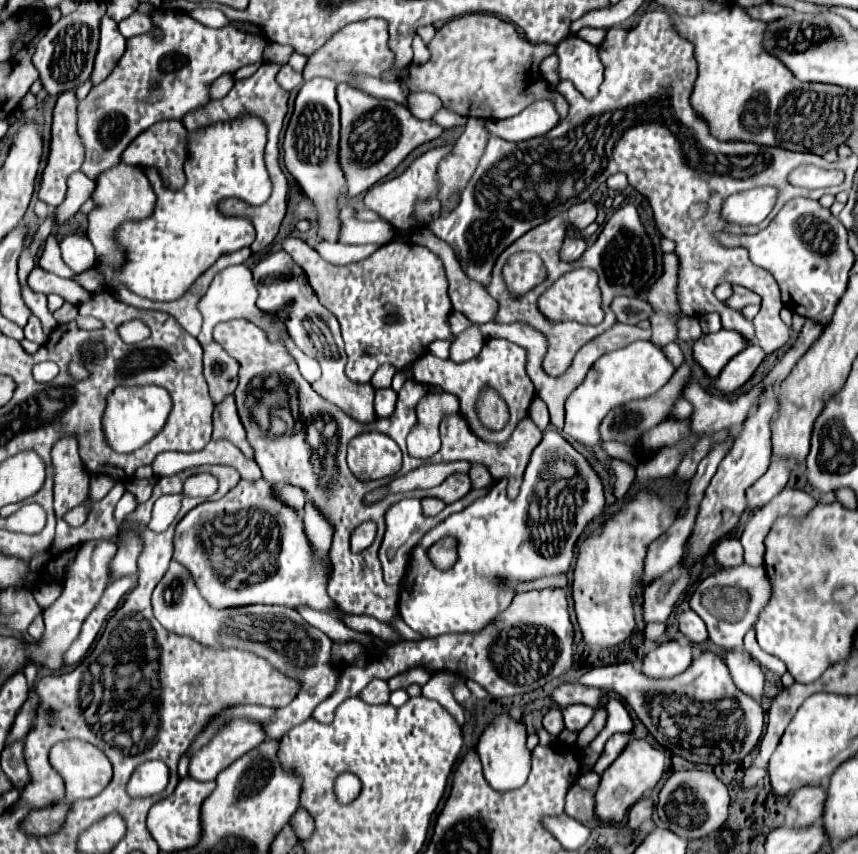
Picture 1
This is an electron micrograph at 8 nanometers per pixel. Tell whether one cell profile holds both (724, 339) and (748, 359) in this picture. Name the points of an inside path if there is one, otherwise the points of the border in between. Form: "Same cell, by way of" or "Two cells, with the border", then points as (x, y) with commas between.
Two cells, with the border (714, 380), (719, 377), (721, 370), (729, 363), (729, 360), (732, 360), (733, 356), (745, 350), (751, 342)

